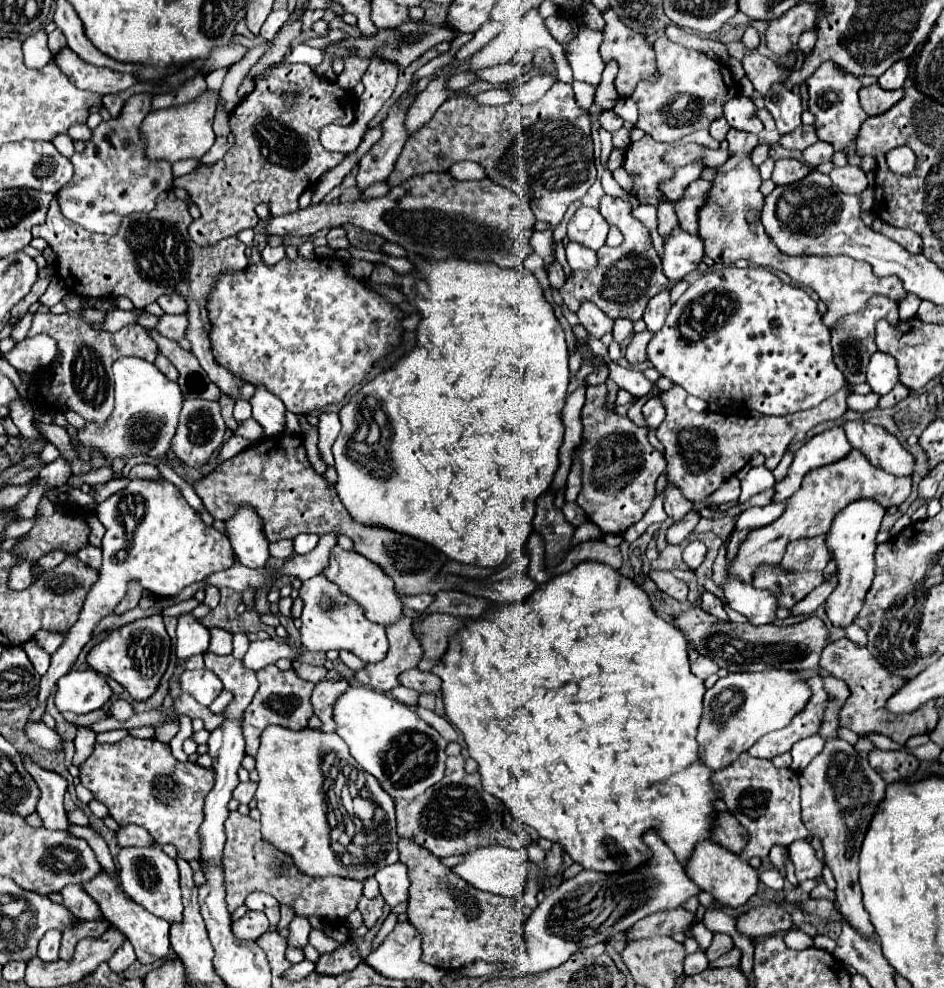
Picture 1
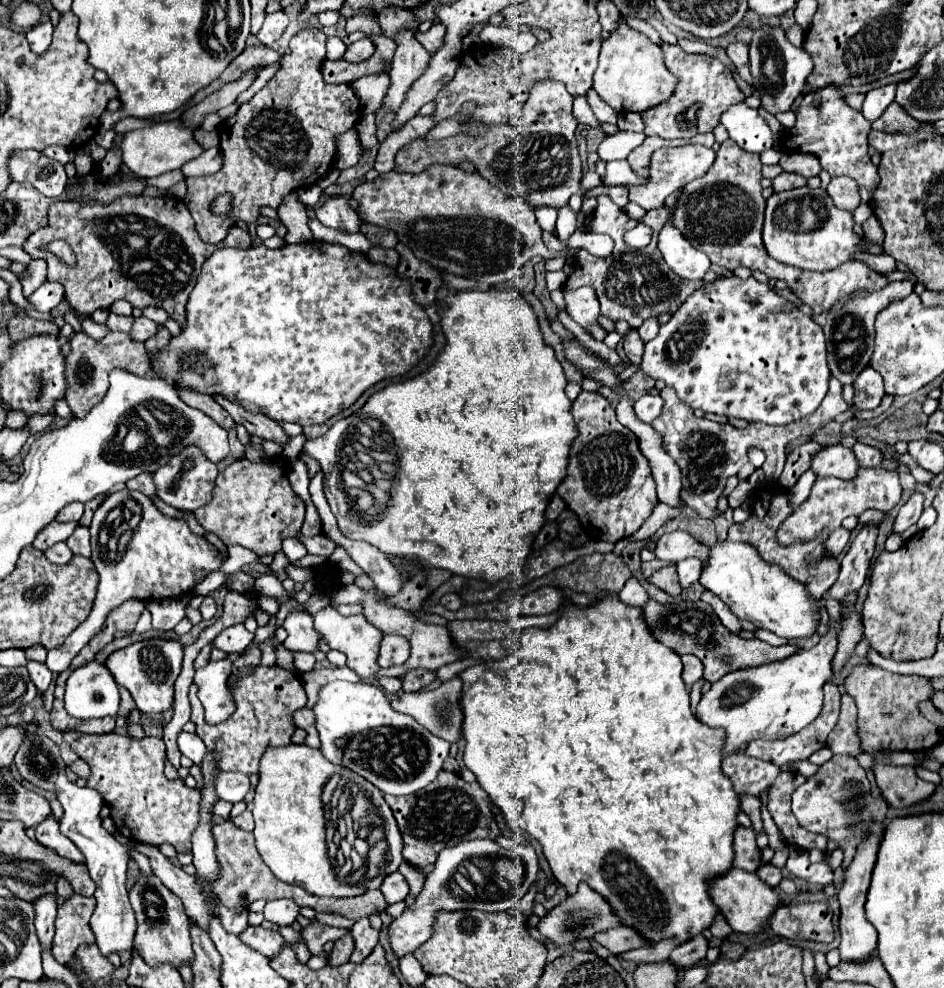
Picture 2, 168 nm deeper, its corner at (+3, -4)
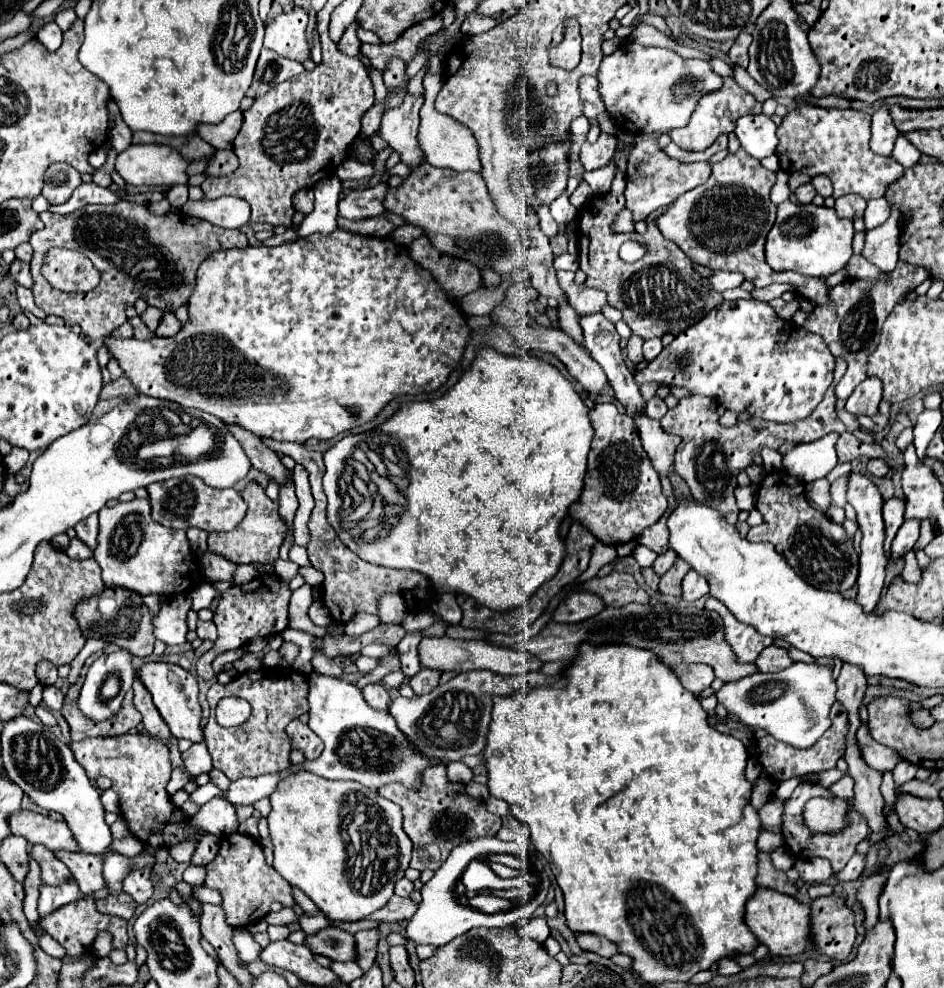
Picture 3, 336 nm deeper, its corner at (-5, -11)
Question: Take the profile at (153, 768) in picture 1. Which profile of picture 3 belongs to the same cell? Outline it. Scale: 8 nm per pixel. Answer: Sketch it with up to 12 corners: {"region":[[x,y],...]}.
{"region":[[144,733],[70,743],[150,847],[204,831],[166,793],[168,747]]}

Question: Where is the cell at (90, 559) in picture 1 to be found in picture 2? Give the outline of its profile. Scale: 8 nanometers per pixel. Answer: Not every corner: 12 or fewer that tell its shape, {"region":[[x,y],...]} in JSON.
{"region":[[76,526],[66,542],[74,554],[90,556],[90,532]]}

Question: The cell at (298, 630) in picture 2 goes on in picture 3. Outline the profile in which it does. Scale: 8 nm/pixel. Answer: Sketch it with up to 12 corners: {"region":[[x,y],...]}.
{"region":[[322,639],[314,641],[312,667],[324,675],[342,675],[342,669],[320,651]]}

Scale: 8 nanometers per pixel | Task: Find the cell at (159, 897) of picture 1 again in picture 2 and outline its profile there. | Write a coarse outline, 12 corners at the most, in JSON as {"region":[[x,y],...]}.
{"region":[[156,876],[130,890],[132,948],[150,966],[190,966],[182,900]]}

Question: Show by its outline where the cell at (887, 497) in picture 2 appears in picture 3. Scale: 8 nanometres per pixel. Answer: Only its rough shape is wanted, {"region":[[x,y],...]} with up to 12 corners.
{"region":[[840,477],[830,485],[830,505],[846,505],[846,483]]}

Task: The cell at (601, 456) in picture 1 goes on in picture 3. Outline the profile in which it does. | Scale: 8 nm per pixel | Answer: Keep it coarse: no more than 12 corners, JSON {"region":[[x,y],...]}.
{"region":[[596,403],[582,495],[568,513],[606,545],[668,507],[638,431]]}

